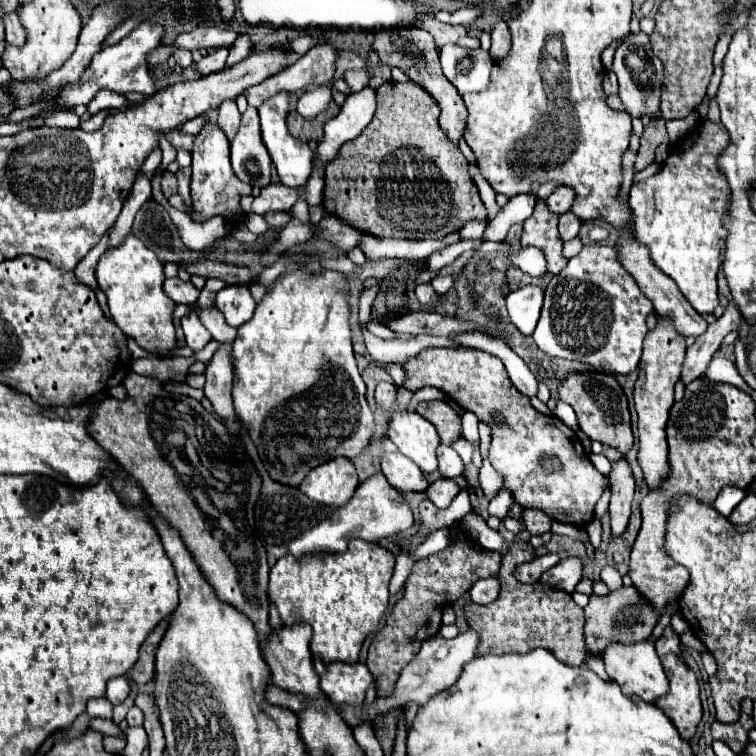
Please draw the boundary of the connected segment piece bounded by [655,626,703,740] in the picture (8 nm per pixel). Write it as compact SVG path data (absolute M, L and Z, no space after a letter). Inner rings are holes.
M667 626L661 634L661 638L655 642L655 650L663 662L663 668L665 668L665 674L669 678L669 692L661 698L657 698L657 708L661 708L665 712L665 716L675 724L675 728L679 730L681 738L685 740L691 740L695 730L697 730L697 724L701 722L701 716L703 716L703 708L701 708L701 698L699 698L699 684L697 684L697 676L695 672L683 662L681 658L681 644L679 644L679 636Z

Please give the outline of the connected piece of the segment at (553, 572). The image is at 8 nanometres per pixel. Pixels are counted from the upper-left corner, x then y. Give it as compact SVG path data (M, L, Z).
M565 558L559 564L555 564L553 568L549 568L547 572L541 574L539 582L543 586L549 588L559 588L565 592L573 592L577 582L581 580L581 568L583 568L583 560L579 558Z

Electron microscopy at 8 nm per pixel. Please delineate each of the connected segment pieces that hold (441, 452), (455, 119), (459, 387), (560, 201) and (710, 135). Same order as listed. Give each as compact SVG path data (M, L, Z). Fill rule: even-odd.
M441 444L437 448L437 458L439 458L439 474L445 478L457 478L463 474L463 462L457 458L457 452L451 446Z
M391 28L391 30L381 30L375 36L373 42L373 50L377 52L377 56L381 58L381 62L385 62L387 66L397 66L401 68L415 84L419 84L421 88L425 88L439 104L441 108L441 118L439 124L445 130L445 134L449 136L449 140L453 144L459 144L459 140L465 134L465 122L467 122L467 108L461 100L461 96L457 94L455 86L443 76L441 72L441 64L439 64L439 50L437 44L433 40L433 36L427 30L421 28Z
M427 348L419 352L417 358L403 364L403 368L407 370L405 388L413 392L424 386L439 388L461 408L475 412L479 420L489 424L493 434L489 460L503 476L505 488L511 490L521 508L537 508L551 520L579 528L593 520L595 504L609 488L607 476L591 464L571 428L557 416L545 416L529 404L529 398L513 386L497 356L477 348ZM543 454L557 456L563 462L563 468L559 472L545 472L537 466L537 460Z
M557 186L549 194L549 198L545 198L545 204L553 214L565 214L565 212L569 212L573 198L575 198L575 192L569 186Z
M709 120L701 122L685 142L677 144L675 150L663 162L663 168L645 182L637 182L631 186L629 208L633 212L633 236L637 242L649 248L651 262L675 280L681 294L689 300L689 304L699 314L713 314L719 304L717 298L717 272L725 260L725 238L727 230L723 220L729 210L729 186L727 178L717 168L717 160L721 152L729 146L729 134L721 124L713 124Z

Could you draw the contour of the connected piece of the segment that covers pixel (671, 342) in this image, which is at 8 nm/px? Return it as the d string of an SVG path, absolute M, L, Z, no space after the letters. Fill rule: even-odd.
M659 320L657 328L651 330L643 344L643 356L639 364L639 380L635 382L635 410L639 414L639 466L645 474L645 482L649 490L659 492L661 484L669 478L669 458L667 458L667 440L665 440L665 424L669 418L669 410L675 402L673 386L681 376L681 366L685 360L685 338L679 336L671 322Z

